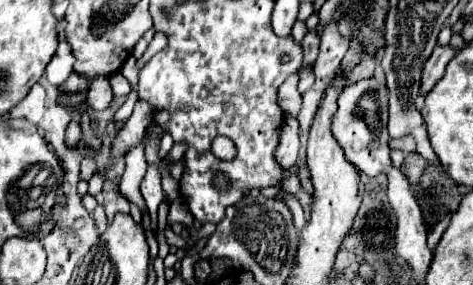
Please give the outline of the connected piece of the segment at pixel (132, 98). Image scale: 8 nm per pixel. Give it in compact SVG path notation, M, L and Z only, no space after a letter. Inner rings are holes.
M130 93L127 96L125 103L118 109L111 121L126 121L132 114L138 96Z

